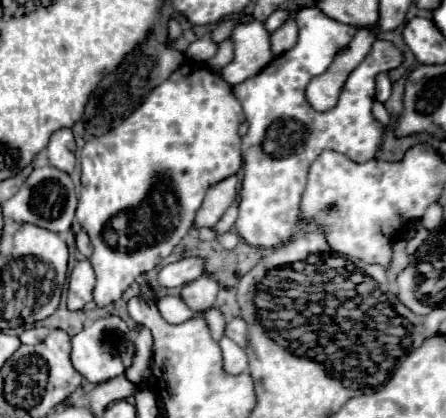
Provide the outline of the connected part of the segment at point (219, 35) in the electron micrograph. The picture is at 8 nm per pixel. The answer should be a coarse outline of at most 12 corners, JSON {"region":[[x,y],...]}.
{"region":[[251,17],[241,21],[221,21],[211,33],[215,43],[229,39],[231,29],[237,23],[247,23]]}

